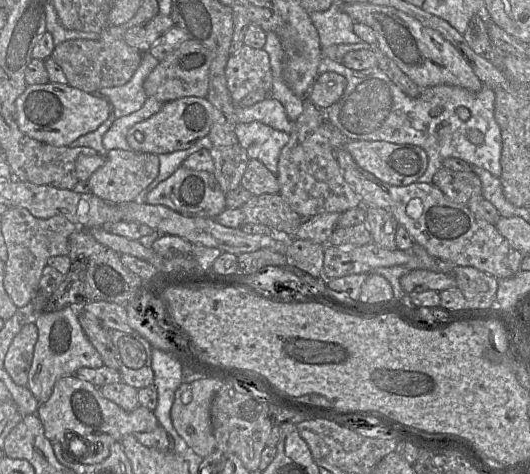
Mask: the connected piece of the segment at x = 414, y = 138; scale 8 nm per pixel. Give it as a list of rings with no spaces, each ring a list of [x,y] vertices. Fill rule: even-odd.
[[[324,56],[323,68],[345,77],[347,84],[341,98],[324,111],[326,120],[337,128],[348,140],[385,141],[395,144],[412,144],[425,150],[428,156],[428,166],[424,174],[418,178],[420,183],[433,183],[435,173],[443,167],[445,158],[460,158],[472,166],[483,168],[496,177],[500,177],[502,137],[501,129],[495,119],[495,92],[488,86],[472,93],[466,89],[455,89],[442,86],[432,86],[421,89],[416,98],[403,93],[379,67],[364,70],[350,69],[342,63]],[[458,107],[465,107],[470,112],[467,120],[462,120],[457,114]],[[471,129],[480,130],[484,141],[480,145],[471,143],[468,132]]]

